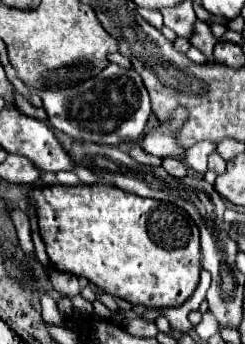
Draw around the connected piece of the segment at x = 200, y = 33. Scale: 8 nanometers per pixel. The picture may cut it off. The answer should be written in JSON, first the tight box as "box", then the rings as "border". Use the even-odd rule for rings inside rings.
{"box":[189,21,217,61],"border":[[[195,21],[195,29],[193,29],[193,35],[189,37],[189,41],[191,41],[193,47],[197,47],[199,51],[203,51],[209,61],[213,61],[213,47],[215,47],[217,39],[213,37],[213,33],[211,33],[211,29],[209,29],[207,23]]]}

